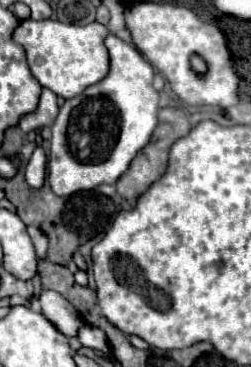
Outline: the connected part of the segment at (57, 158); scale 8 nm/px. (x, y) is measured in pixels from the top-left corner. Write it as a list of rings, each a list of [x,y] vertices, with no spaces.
[[[106,37],[106,47],[110,51],[110,73],[96,85],[88,87],[74,99],[68,99],[60,109],[52,125],[52,149],[48,159],[48,181],[56,195],[72,195],[76,191],[88,191],[102,183],[114,185],[130,167],[130,161],[150,143],[152,131],[158,125],[158,91],[152,87],[152,65],[142,57],[142,53],[114,37]]]

